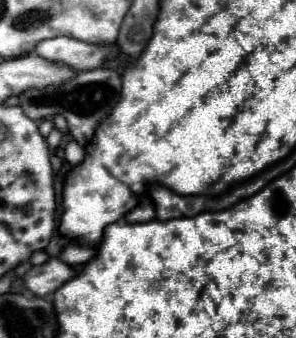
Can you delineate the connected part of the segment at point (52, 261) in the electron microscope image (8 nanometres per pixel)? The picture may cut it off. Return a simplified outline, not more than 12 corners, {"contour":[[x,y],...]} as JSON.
{"contour":[[59,258],[31,266],[23,288],[53,294],[75,270]]}

